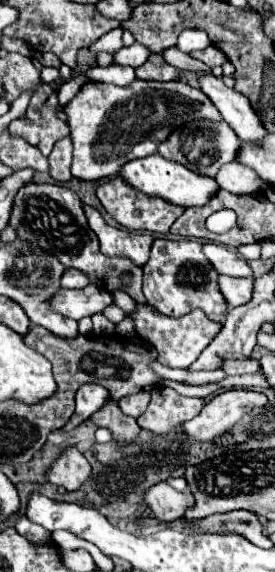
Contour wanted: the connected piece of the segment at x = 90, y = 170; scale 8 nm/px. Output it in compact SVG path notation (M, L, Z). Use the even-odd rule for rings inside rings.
M136 78L128 86L86 82L64 106L74 142L72 176L78 180L100 180L118 176L120 168L136 158L150 156L158 144L176 128L196 118L222 120L216 106L202 90L186 82L148 82Z

